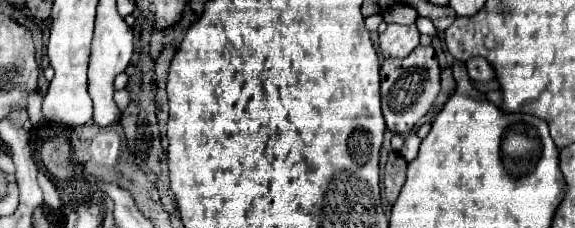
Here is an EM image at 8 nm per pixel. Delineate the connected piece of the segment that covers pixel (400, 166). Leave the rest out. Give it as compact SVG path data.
M391 152L387 166L385 166L385 196L389 204L393 204L399 196L401 186L405 184L405 170L407 170L407 160L399 152Z

